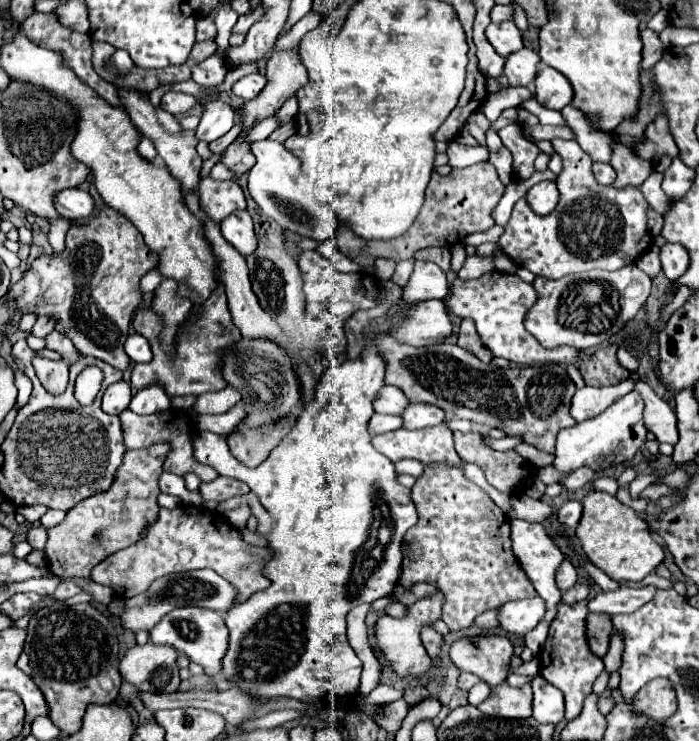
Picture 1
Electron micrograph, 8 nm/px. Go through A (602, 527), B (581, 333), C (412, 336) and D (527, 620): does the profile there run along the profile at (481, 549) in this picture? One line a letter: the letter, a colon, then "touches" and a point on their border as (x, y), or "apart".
A: apart
B: apart
C: apart
D: touches (517, 599)

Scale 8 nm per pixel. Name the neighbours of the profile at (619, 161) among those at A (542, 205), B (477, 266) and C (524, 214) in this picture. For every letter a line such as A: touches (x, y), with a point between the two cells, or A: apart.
A: apart
B: apart
C: touches (625, 187)

